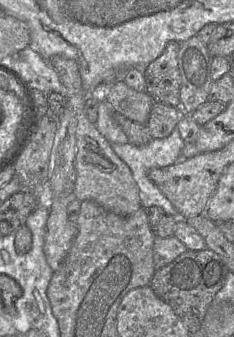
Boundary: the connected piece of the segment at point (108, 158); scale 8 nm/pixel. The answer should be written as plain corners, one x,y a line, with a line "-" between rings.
86,114
79,116
76,128
74,198
81,202
91,200
106,210
119,215
130,216
142,208
139,189
129,167
115,154
109,143
90,122

